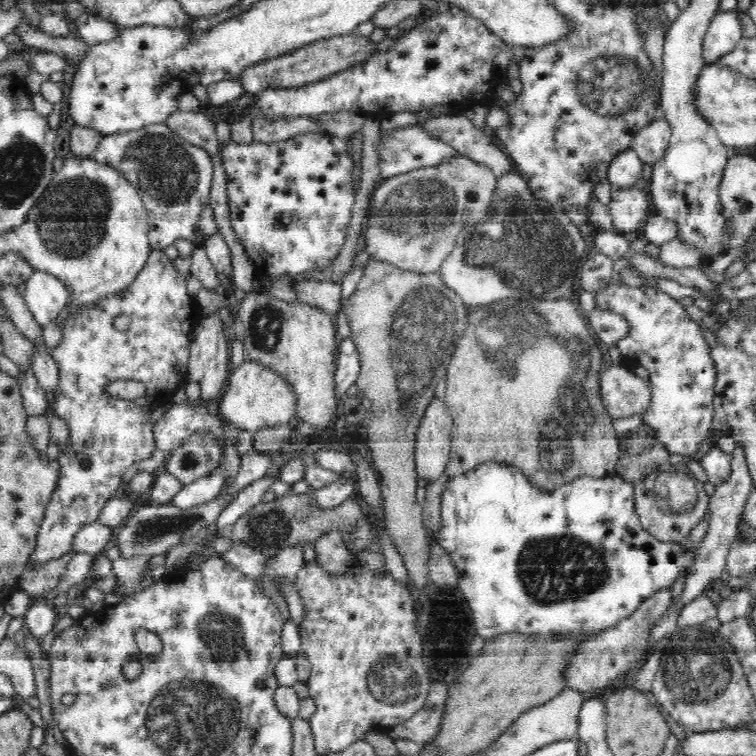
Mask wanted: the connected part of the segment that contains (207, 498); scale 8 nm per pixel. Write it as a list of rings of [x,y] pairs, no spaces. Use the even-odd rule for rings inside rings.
[[[221,463],[208,476],[200,477],[191,483],[183,483],[182,488],[172,498],[171,504],[187,509],[197,504],[210,502],[218,496],[227,481],[227,470]]]

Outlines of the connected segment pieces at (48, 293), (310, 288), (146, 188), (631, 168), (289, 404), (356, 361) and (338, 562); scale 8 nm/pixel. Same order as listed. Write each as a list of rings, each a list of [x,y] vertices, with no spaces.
[[[35,270],[25,284],[26,290],[24,290],[23,298],[34,320],[41,327],[56,324],[58,314],[66,308],[68,298],[70,298],[67,286],[58,277],[40,270]]]
[[[311,282],[298,283],[296,288],[298,300],[312,306],[313,309],[328,313],[332,320],[336,321],[337,312],[342,308],[341,285],[334,282]]]
[[[164,122],[148,125],[128,133],[103,136],[89,158],[94,159],[99,164],[118,170],[139,192],[140,199],[143,200],[144,210],[148,211],[148,239],[151,249],[163,250],[180,239],[191,244],[198,242],[194,230],[198,226],[200,212],[206,206],[210,206],[210,192],[215,174],[215,164],[207,151],[190,144],[179,134],[171,133]]]
[[[630,146],[616,154],[615,161],[608,168],[608,181],[612,188],[632,188],[640,186],[640,177],[642,174],[640,158],[637,157],[636,151]]]
[[[244,361],[228,379],[229,382],[213,409],[221,424],[237,432],[252,434],[265,426],[290,425],[293,414],[296,414],[295,396],[292,388],[276,372],[268,372],[268,369],[261,368],[256,361]]]
[[[350,337],[342,338],[338,369],[335,372],[335,390],[342,400],[346,397],[346,390],[358,380],[360,369],[361,360],[355,342]]]
[[[338,530],[324,533],[314,542],[314,548],[316,551],[314,562],[332,574],[343,573],[358,565],[355,557],[343,543],[343,535]]]

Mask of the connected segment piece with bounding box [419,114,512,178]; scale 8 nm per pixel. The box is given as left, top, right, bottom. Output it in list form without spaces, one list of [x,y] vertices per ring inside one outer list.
[[[440,115],[426,120],[424,124],[419,124],[419,128],[433,138],[441,140],[455,148],[458,154],[470,158],[474,163],[488,168],[497,178],[512,171],[512,162],[509,162],[509,155],[505,154],[502,148],[488,137],[481,128],[476,127],[468,117],[461,115]]]

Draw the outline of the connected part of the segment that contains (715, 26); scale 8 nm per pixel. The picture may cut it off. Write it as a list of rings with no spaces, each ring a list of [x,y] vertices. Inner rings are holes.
[[[737,9],[720,14],[710,22],[703,40],[705,64],[718,64],[724,56],[732,54],[742,38],[742,23]]]

